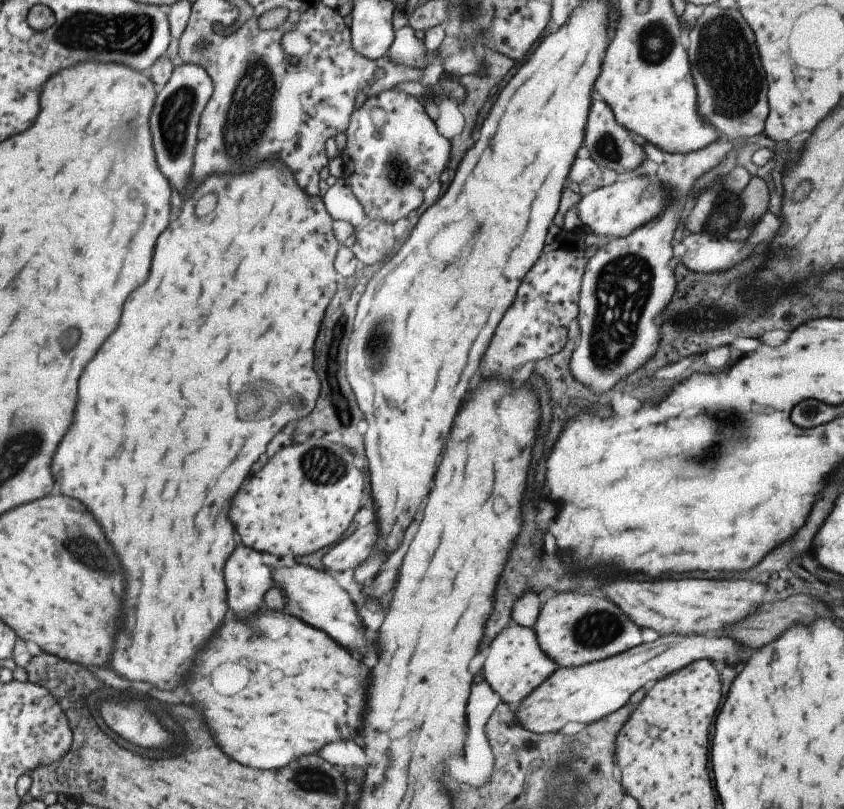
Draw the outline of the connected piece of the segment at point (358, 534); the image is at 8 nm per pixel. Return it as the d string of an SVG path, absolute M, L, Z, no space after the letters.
M375 522L367 524L365 528L357 528L347 538L339 540L335 546L325 551L320 560L324 571L332 575L337 570L345 572L359 566L371 554L375 538L377 538Z

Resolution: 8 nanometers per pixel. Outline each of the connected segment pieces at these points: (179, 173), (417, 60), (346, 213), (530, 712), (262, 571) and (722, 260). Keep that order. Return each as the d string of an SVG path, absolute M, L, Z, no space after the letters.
M182 63L173 67L167 82L156 91L153 110L149 116L149 130L151 130L151 140L153 140L155 162L163 178L177 192L181 192L187 184L196 145L198 120L211 93L211 79L200 66L193 63Z
M408 24L395 27L394 37L387 52L388 59L396 65L411 65L423 70L429 61L428 53L413 32L414 30Z
M341 177L336 180L335 184L328 187L321 201L333 221L344 220L355 226L366 217L359 201Z
M699 634L661 636L651 644L641 644L633 650L578 667L557 667L538 687L512 707L515 724L530 733L545 734L559 731L567 722L588 725L625 705L629 696L641 686L649 686L664 676L686 667L699 659L721 660L725 664L739 662L737 644L727 636Z
M237 546L223 568L227 588L227 618L247 618L259 610L262 596L273 586L270 570L261 563L261 553Z
M690 233L687 237L683 237L682 241L673 247L674 261L679 262L689 270L696 273L712 273L715 270L725 270L731 264L735 264L737 260L741 260L741 244L731 244L733 236L712 237L707 233Z

